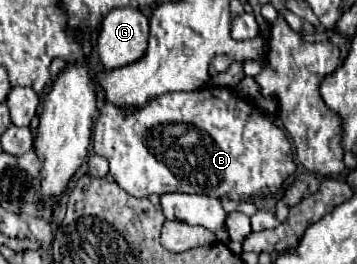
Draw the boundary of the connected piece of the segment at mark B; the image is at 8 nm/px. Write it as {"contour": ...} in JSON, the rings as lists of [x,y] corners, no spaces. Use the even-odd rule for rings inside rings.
{"contour":[[[209,86],[193,92],[173,92],[151,98],[143,106],[121,108],[107,102],[93,128],[93,150],[109,162],[109,174],[131,196],[147,198],[167,192],[205,194],[213,198],[227,196],[229,200],[263,198],[275,192],[281,182],[295,170],[291,160],[291,144],[271,118],[263,116],[249,100],[231,88]]]}

